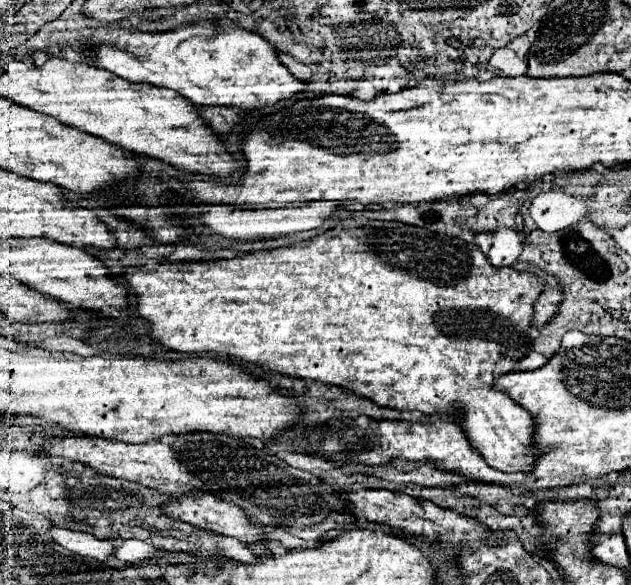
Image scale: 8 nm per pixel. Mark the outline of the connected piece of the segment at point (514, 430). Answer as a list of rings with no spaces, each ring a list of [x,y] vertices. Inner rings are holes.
[[[345,219],[337,221],[337,225],[321,235],[315,235],[313,239],[305,239],[299,243],[293,243],[289,247],[279,249],[267,249],[267,251],[255,251],[231,259],[215,259],[215,261],[183,261],[183,263],[161,263],[155,271],[145,273],[141,267],[131,271],[127,269],[123,275],[119,275],[129,289],[137,297],[137,311],[139,317],[149,323],[149,337],[167,349],[183,351],[183,353],[215,353],[219,357],[239,359],[253,365],[263,367],[265,371],[277,371],[281,375],[289,377],[301,377],[301,379],[313,379],[321,381],[325,385],[337,385],[343,387],[359,397],[367,397],[375,401],[377,405],[393,407],[393,409],[407,409],[407,411],[421,411],[421,413],[451,413],[457,407],[465,413],[465,433],[471,441],[471,445],[485,457],[487,465],[491,465],[497,471],[531,471],[535,461],[535,449],[533,449],[533,417],[511,401],[509,395],[495,391],[493,381],[513,371],[515,363],[531,351],[531,341],[527,337],[527,327],[533,319],[533,303],[537,295],[543,291],[543,279],[531,273],[519,273],[511,267],[493,267],[487,257],[481,253],[481,249],[475,243],[467,243],[461,237],[449,237],[431,233],[421,227],[411,227],[397,221],[371,221],[371,219]]]

